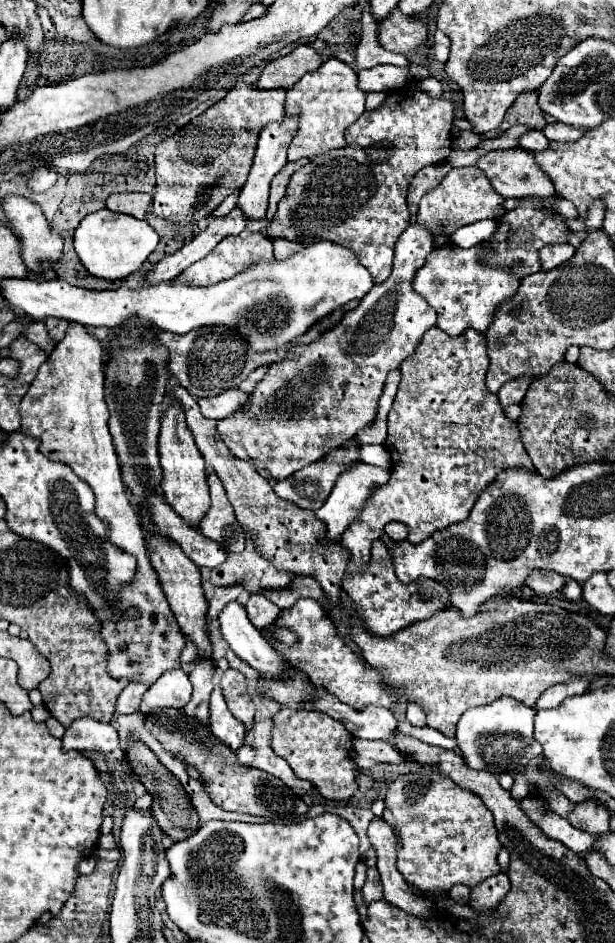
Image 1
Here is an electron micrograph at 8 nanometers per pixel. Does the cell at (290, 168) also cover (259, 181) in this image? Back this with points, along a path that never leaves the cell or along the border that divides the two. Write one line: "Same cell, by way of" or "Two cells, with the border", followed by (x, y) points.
Two cells, with the border (267, 219), (266, 214), (271, 181), (288, 161)

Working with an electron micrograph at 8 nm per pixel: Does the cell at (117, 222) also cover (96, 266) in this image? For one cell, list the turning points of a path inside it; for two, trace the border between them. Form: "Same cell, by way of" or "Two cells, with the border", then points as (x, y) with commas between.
Same cell, by way of (107, 245)

